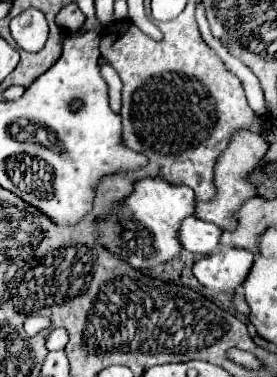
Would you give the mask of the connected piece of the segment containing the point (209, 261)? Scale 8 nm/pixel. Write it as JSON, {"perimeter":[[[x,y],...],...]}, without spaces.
{"perimeter":[[[226,248],[196,260],[192,272],[198,278],[198,282],[206,288],[228,292],[244,282],[244,276],[248,274],[252,260],[254,254],[246,248]]]}

